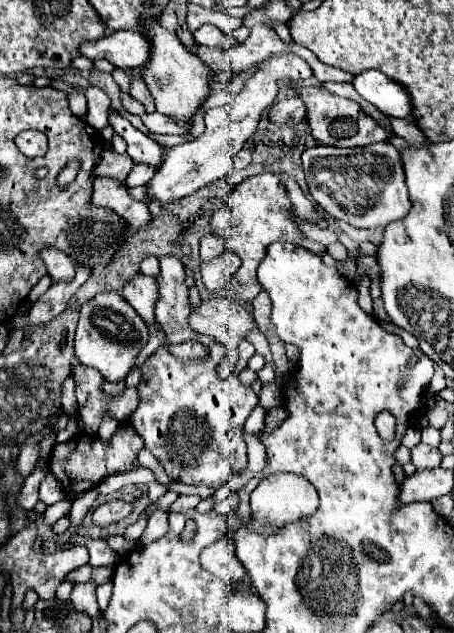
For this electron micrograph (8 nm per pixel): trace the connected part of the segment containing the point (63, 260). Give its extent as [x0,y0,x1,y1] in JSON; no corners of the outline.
[40,247,74,281]

